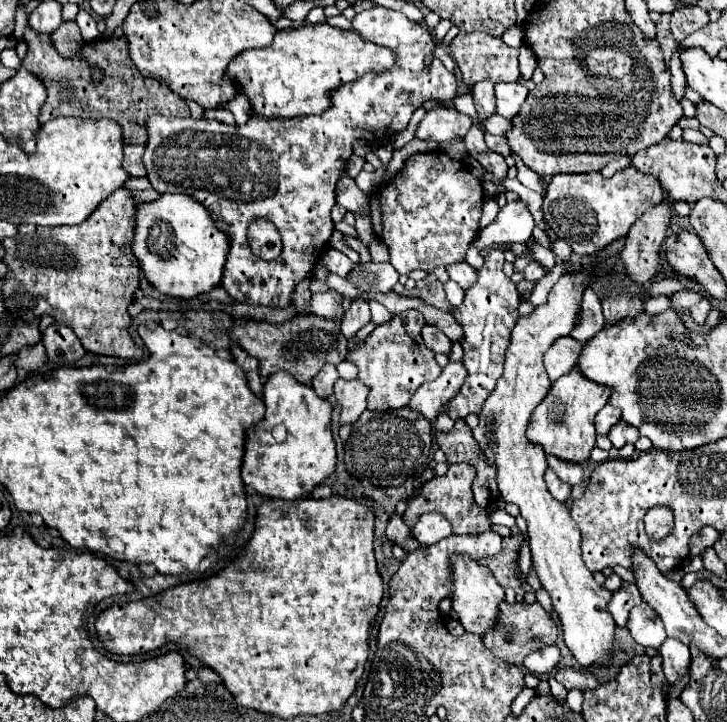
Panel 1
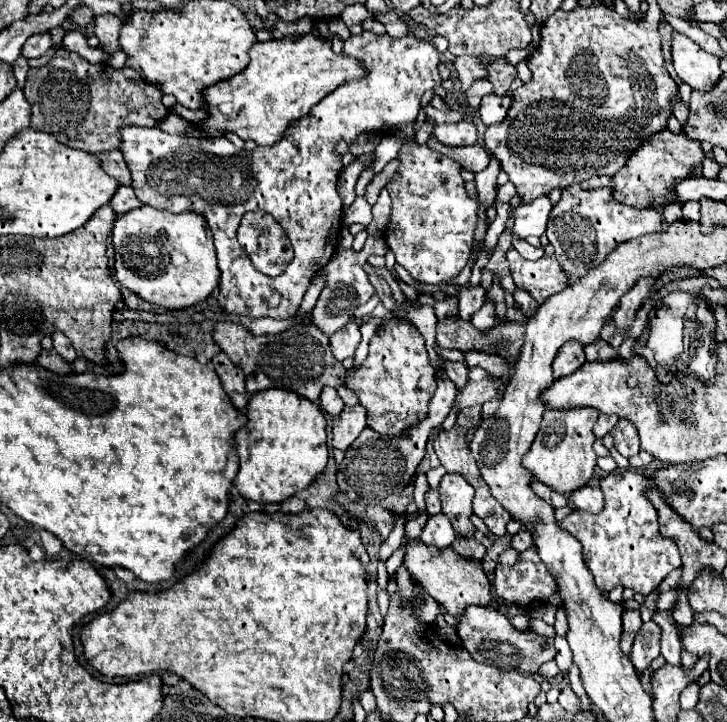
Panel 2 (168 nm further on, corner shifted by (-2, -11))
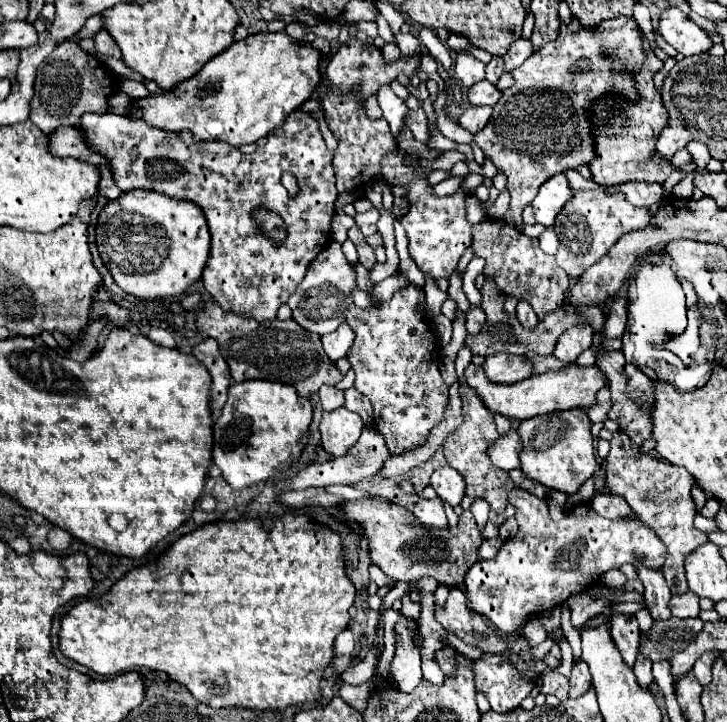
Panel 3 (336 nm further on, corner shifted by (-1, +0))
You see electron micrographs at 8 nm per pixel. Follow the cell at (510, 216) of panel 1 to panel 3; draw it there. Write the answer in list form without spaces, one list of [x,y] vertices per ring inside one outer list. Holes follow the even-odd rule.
[[[556,173],[554,177],[550,177],[550,181],[546,181],[546,185],[540,187],[536,199],[532,201],[536,221],[544,227],[552,227],[556,215],[562,211],[562,205],[570,201],[570,193],[572,189],[564,173]]]

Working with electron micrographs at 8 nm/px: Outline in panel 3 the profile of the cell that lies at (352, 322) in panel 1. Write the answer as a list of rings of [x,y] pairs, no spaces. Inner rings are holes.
[[[342,323],[336,331],[322,335],[322,347],[326,351],[326,355],[330,357],[330,361],[338,361],[342,357],[346,357],[350,345],[354,341],[354,333],[350,333],[350,327],[346,323]]]

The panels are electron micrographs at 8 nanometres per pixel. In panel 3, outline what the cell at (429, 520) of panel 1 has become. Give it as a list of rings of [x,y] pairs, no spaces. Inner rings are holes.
[[[420,499],[414,503],[412,513],[424,523],[424,525],[432,525],[432,527],[448,527],[446,521],[446,513],[444,513],[444,505],[442,499]]]

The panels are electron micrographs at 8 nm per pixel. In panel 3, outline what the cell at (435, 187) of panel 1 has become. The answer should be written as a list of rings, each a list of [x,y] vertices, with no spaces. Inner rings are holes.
[[[394,149],[382,159],[382,175],[388,183],[404,185],[410,191],[408,193],[408,199],[412,201],[410,211],[400,217],[400,223],[408,233],[410,257],[426,275],[434,279],[450,277],[450,273],[456,269],[460,257],[464,255],[472,241],[472,225],[466,221],[464,211],[466,195],[462,191],[456,191],[454,195],[442,199],[432,197],[432,187],[426,181],[428,171],[420,167],[420,159],[404,159],[404,153],[400,149]]]

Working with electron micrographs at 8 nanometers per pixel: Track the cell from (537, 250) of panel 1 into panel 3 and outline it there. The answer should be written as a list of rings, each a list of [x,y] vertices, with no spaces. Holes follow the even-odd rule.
[[[628,17],[604,21],[596,31],[586,31],[578,21],[572,21],[570,25],[560,27],[560,39],[546,43],[538,53],[532,53],[518,69],[514,69],[514,85],[502,91],[500,101],[494,105],[492,119],[478,135],[474,135],[474,143],[508,179],[508,191],[512,197],[510,209],[504,215],[504,221],[508,225],[514,225],[522,231],[522,209],[532,203],[540,185],[556,173],[588,165],[594,159],[594,143],[588,123],[588,103],[604,97],[608,91],[622,93],[630,99],[636,97],[632,75],[626,71],[622,75],[614,75],[610,69],[610,57],[618,57],[620,61],[624,61],[624,67],[628,71],[642,67],[646,55],[642,51],[642,39],[638,37],[636,27],[636,21]]]

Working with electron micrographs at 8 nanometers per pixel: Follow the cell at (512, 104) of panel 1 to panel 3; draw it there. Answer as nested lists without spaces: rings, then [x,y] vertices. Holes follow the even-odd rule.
[[[480,81],[478,85],[472,85],[466,93],[466,99],[470,105],[490,105],[494,107],[496,101],[500,99],[500,91],[496,89],[496,85],[488,83],[488,81]]]

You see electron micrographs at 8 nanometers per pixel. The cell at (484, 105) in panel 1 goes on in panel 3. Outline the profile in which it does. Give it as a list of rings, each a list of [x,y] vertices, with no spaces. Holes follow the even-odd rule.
[[[458,53],[454,59],[454,73],[456,77],[466,85],[474,85],[478,81],[484,79],[484,63],[476,57],[472,57],[470,53]]]

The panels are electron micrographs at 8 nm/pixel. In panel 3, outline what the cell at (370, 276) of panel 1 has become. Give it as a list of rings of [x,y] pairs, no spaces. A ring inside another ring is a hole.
[[[332,241],[310,263],[310,269],[306,271],[306,277],[302,279],[302,283],[298,285],[298,289],[294,291],[290,301],[286,301],[286,305],[292,309],[292,319],[298,325],[302,325],[302,329],[306,329],[310,333],[324,335],[324,333],[330,333],[330,331],[338,329],[338,325],[344,323],[342,311],[348,309],[348,305],[352,303],[352,289],[354,287],[356,287],[354,267],[344,259],[342,245]]]

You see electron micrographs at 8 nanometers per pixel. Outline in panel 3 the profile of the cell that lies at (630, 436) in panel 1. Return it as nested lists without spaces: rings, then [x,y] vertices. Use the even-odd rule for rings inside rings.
[[[596,351],[596,363],[606,373],[612,391],[612,409],[608,419],[616,421],[620,429],[636,443],[642,445],[650,439],[650,409],[654,409],[654,383],[636,365],[626,363],[620,351]]]

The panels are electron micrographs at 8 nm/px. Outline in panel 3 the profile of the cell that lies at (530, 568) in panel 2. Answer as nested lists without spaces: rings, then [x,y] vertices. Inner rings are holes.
[[[514,487],[510,491],[510,503],[516,507],[518,535],[504,541],[500,551],[488,561],[476,561],[466,571],[466,605],[472,613],[486,617],[502,635],[512,637],[532,615],[542,615],[552,607],[560,607],[572,593],[586,591],[596,583],[606,571],[618,569],[624,563],[634,563],[636,557],[644,557],[652,569],[660,569],[666,559],[664,543],[638,519],[630,521],[610,521],[594,513],[588,505],[574,507],[562,521],[554,521],[548,513],[548,505],[536,495]]]

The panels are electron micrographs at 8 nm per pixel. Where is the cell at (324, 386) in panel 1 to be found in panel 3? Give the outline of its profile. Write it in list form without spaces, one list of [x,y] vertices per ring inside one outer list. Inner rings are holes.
[[[322,385],[322,389],[318,391],[318,395],[320,395],[324,411],[334,411],[334,409],[338,409],[338,407],[344,405],[344,393],[340,389],[336,389],[336,387]]]

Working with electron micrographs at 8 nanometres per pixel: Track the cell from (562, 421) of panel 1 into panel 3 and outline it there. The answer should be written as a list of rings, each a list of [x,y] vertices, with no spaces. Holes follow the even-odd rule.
[[[568,409],[526,419],[518,425],[518,435],[522,441],[520,467],[524,475],[548,489],[572,495],[598,469],[586,409]]]

